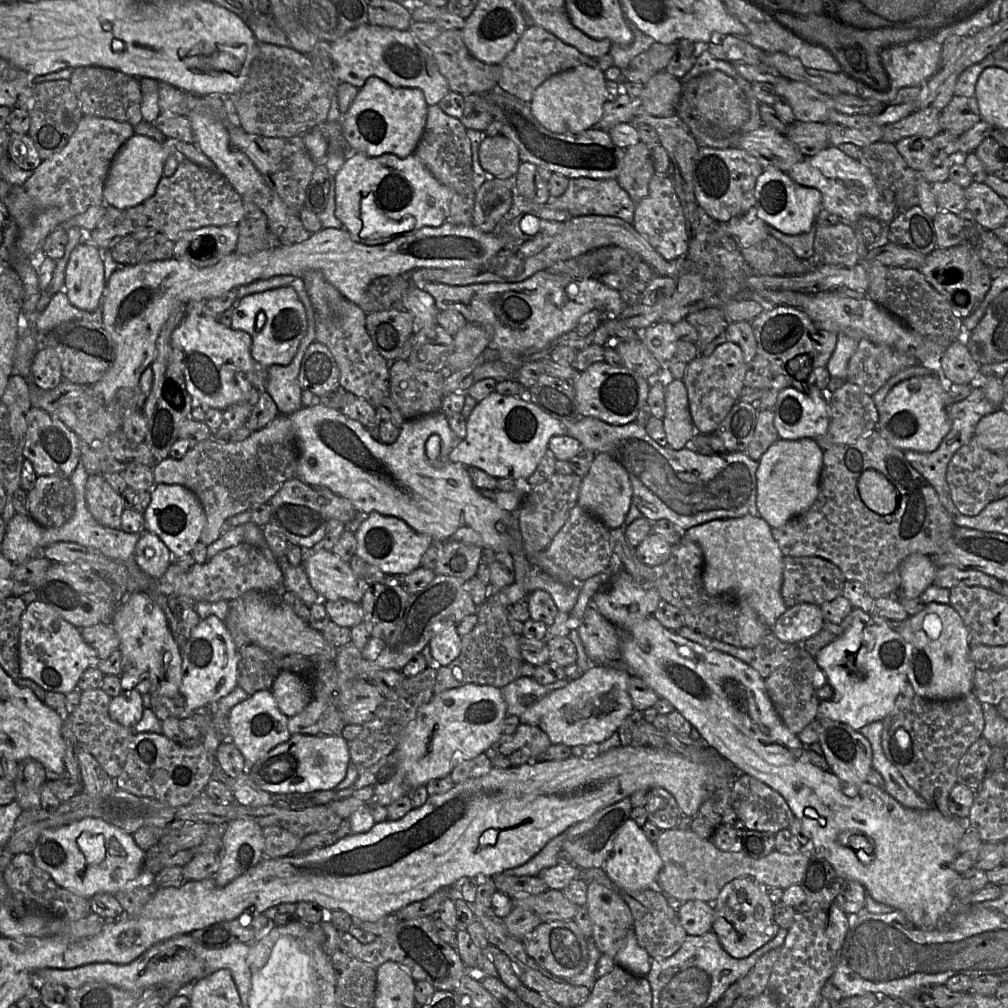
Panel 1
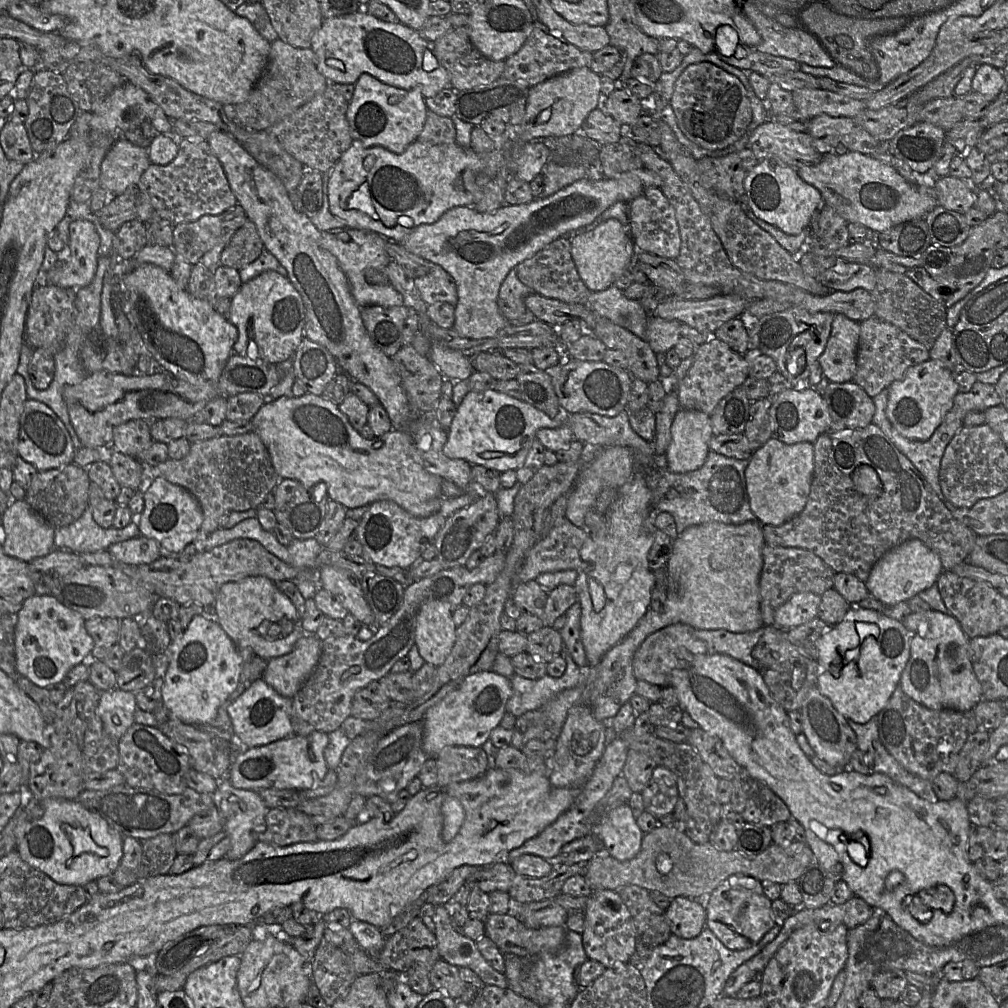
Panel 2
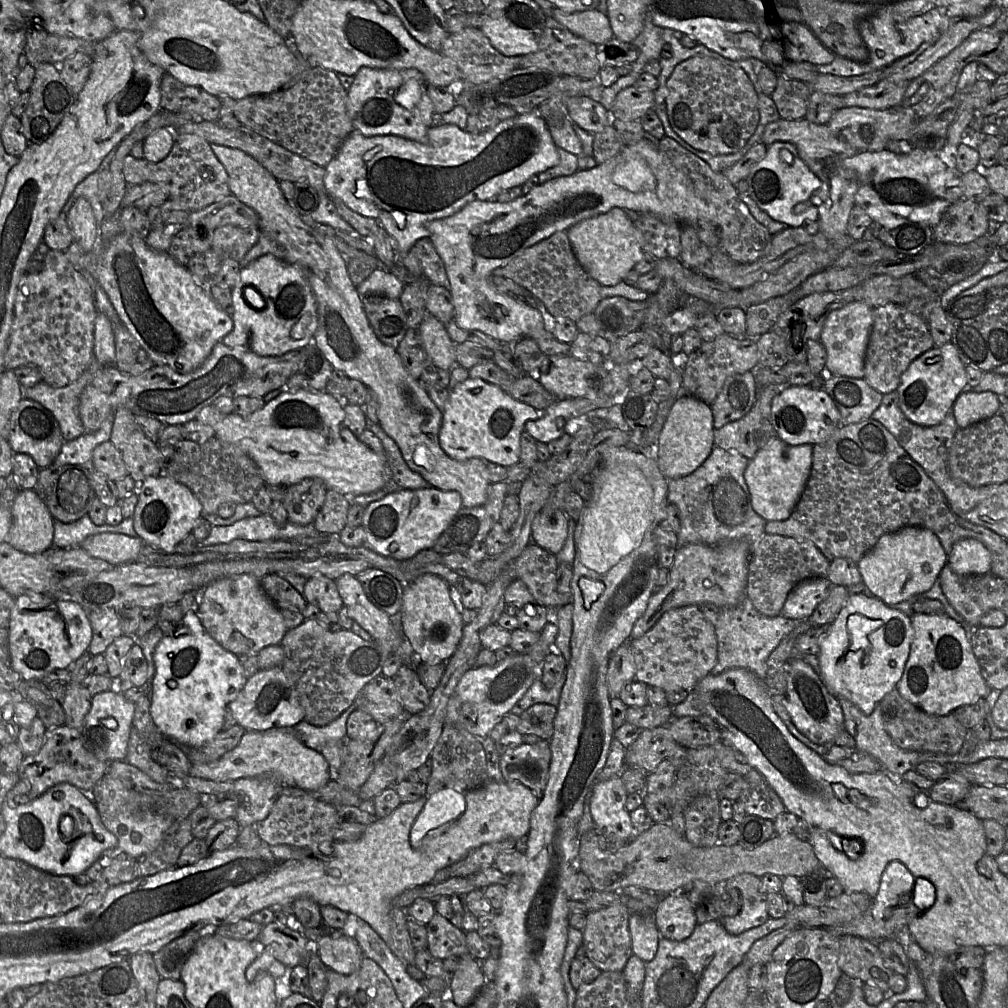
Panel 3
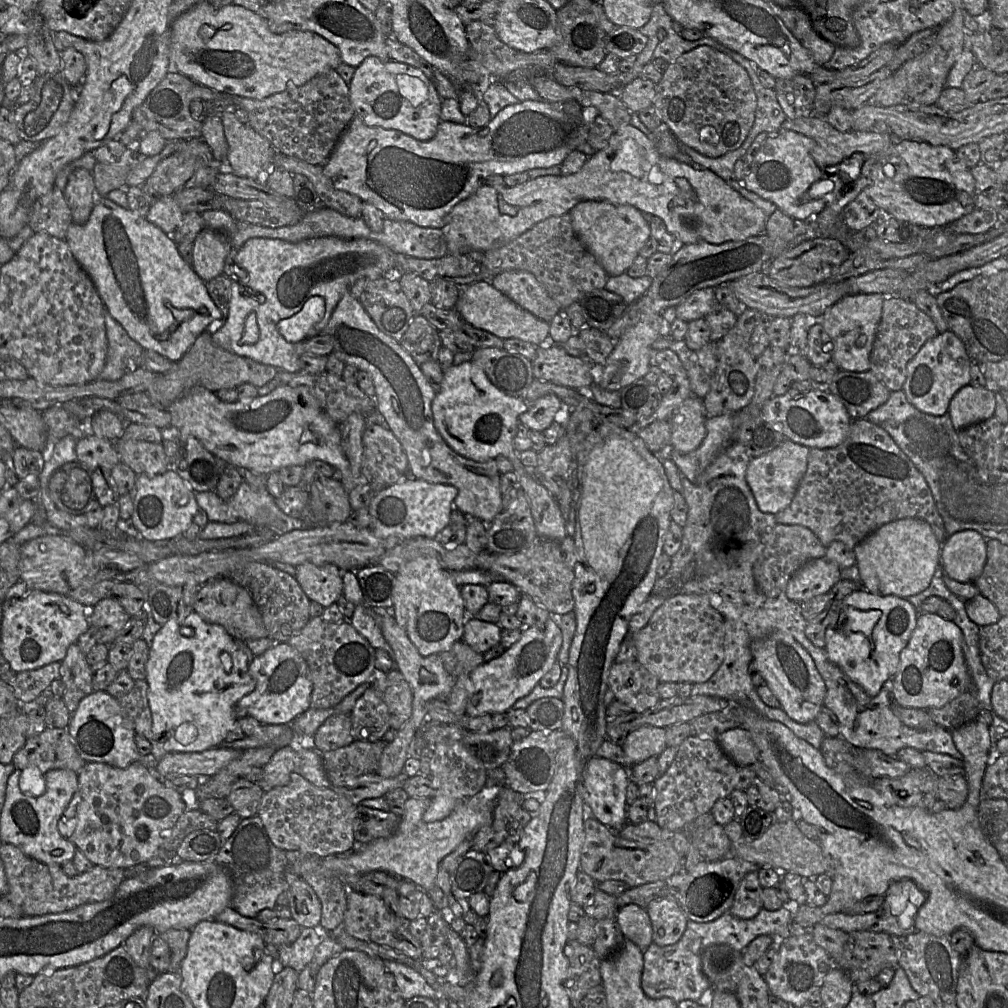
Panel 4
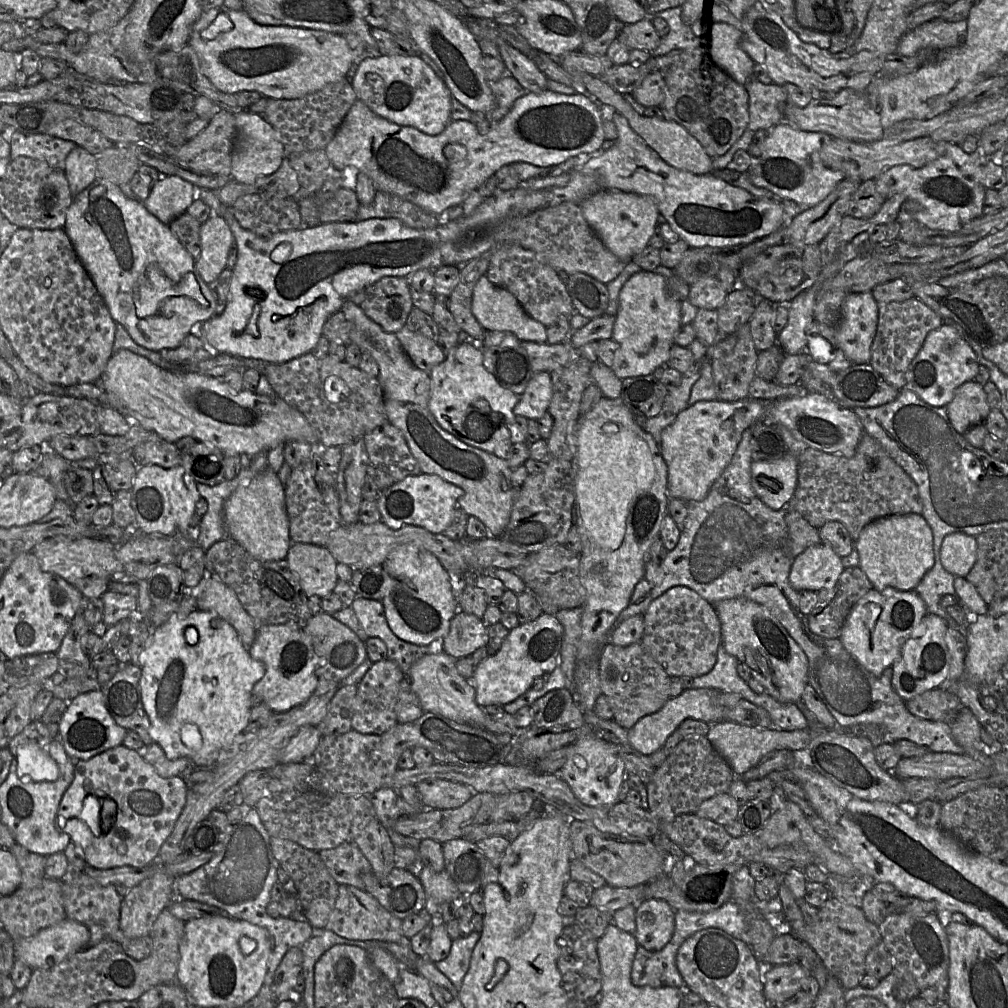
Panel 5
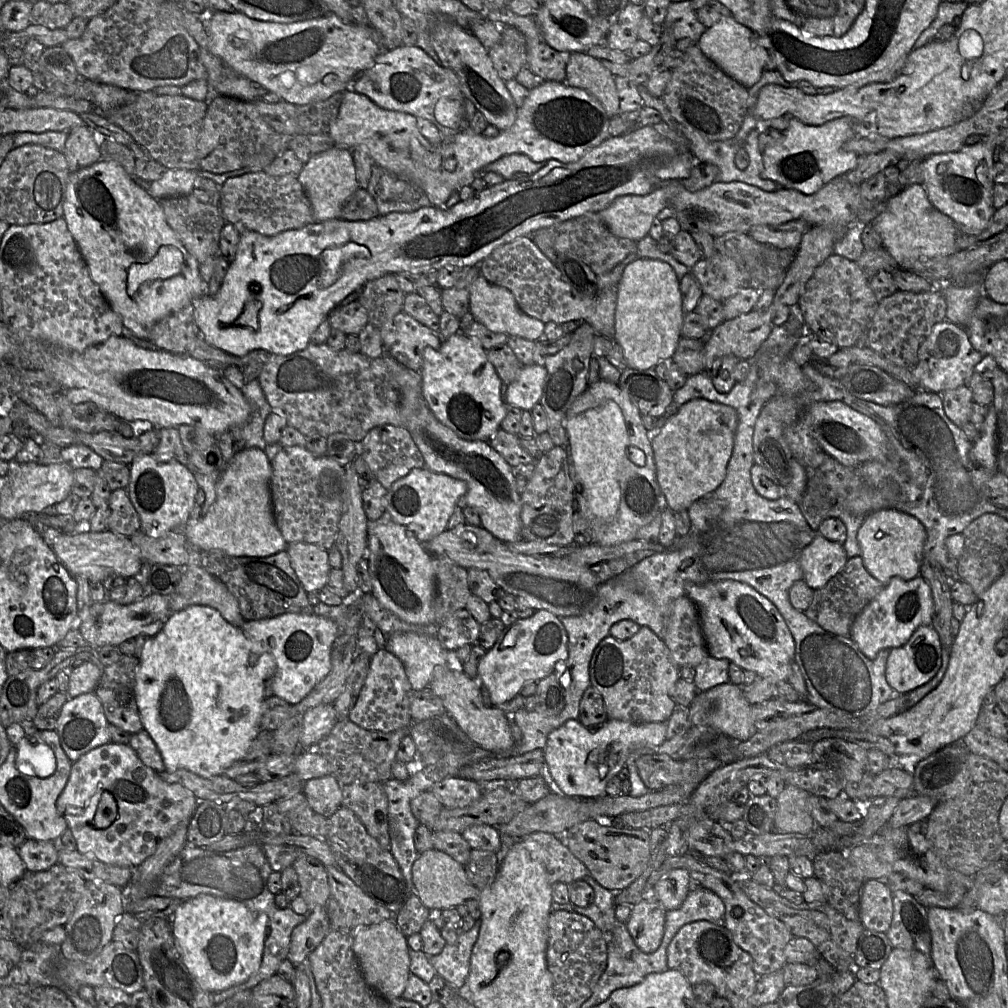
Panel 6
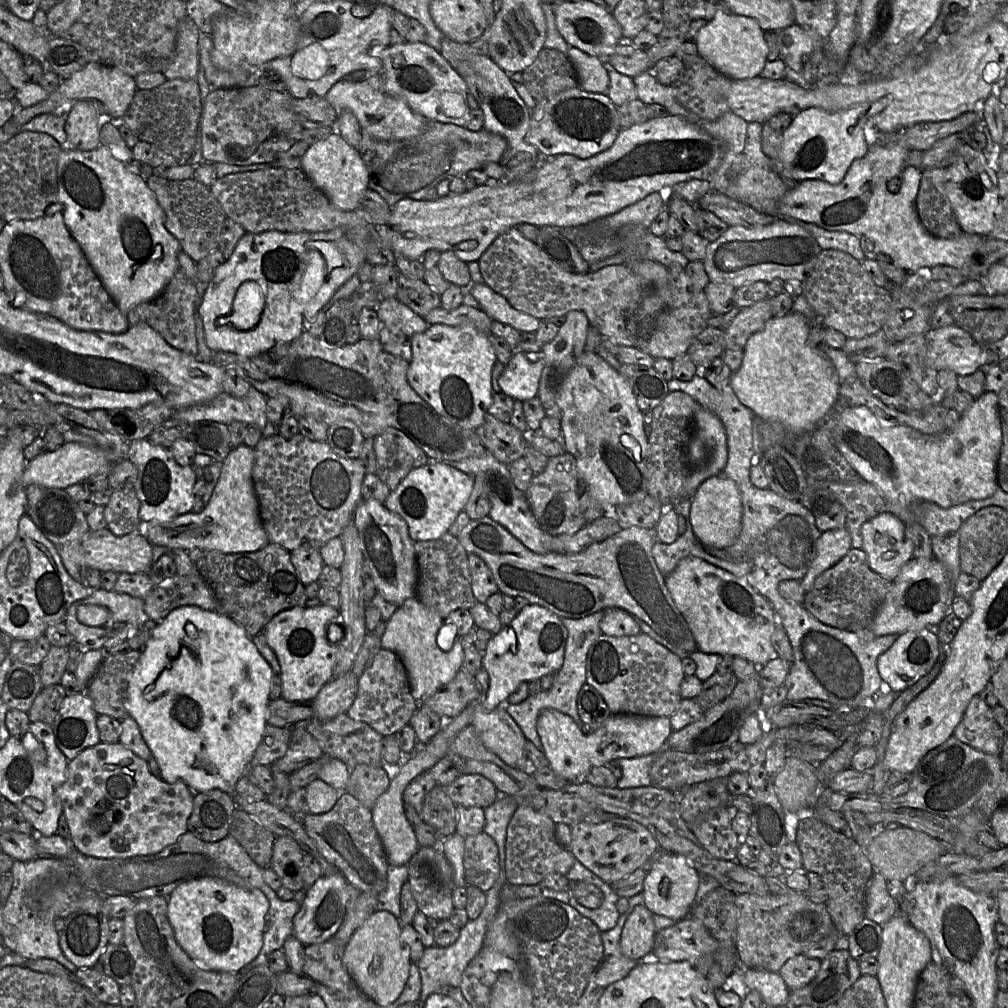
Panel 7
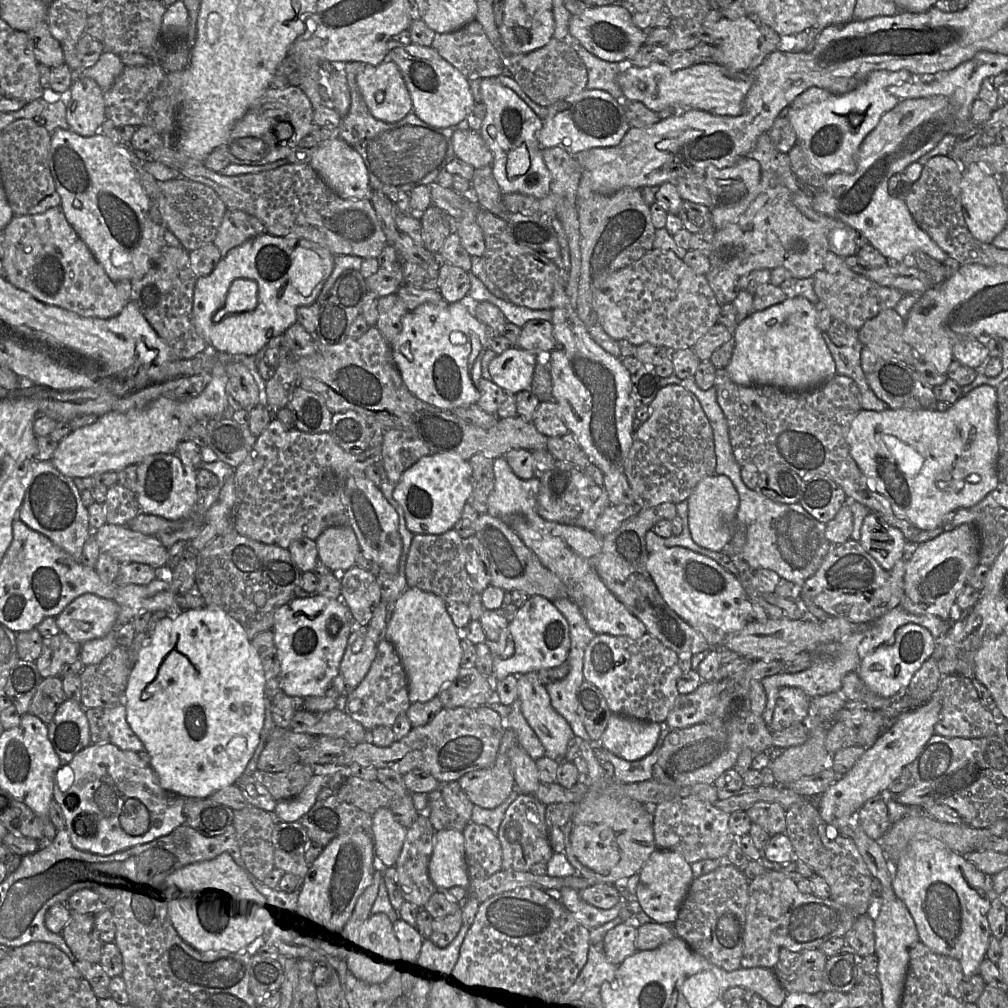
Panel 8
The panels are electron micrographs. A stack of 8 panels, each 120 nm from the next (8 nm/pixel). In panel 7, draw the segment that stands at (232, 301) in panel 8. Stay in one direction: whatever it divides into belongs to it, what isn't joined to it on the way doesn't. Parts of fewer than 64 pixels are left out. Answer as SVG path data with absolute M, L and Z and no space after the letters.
M245 281L237 289L229 315L230 323L240 330L250 330L259 322L264 307L261 286L254 281Z

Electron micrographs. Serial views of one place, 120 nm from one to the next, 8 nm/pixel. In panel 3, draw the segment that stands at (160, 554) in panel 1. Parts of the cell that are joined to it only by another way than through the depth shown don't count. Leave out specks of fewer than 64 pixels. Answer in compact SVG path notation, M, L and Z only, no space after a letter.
M99 533L86 538L79 547L93 557L119 566L134 562L143 544L141 538L118 533Z

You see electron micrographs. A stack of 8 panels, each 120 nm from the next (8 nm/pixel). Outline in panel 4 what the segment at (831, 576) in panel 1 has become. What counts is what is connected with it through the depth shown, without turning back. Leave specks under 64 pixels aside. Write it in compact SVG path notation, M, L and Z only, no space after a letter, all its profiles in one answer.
M777 524L766 534L766 544L753 566L753 578L758 590L769 598L786 593L791 577L808 561L826 556L826 548L808 528L800 525Z

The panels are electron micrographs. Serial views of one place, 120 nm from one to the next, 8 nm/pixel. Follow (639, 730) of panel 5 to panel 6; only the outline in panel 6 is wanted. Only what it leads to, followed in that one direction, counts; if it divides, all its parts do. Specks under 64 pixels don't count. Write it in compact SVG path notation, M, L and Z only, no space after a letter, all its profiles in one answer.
M728 682L717 685L705 693L709 699L714 700L711 726L737 742L747 741L757 732L751 717L751 705L744 698L740 686Z

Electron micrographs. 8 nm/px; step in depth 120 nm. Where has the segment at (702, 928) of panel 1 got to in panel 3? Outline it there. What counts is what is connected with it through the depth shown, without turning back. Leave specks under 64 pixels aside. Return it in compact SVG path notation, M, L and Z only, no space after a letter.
M682 892L664 895L653 910L653 917L660 935L674 941L687 939L698 924L692 905Z

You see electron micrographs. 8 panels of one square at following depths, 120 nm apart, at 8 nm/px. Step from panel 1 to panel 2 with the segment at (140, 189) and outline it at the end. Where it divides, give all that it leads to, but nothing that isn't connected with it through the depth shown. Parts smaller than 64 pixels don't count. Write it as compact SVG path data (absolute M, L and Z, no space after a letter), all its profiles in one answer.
M120 137L106 153L101 164L100 186L110 197L137 186L144 171L151 164L148 150Z

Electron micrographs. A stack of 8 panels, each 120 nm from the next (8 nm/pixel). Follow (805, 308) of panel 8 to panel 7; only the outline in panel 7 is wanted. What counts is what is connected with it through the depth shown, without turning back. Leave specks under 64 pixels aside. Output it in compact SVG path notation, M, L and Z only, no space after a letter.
M791 311L784 316L774 316L764 328L754 333L743 350L743 361L730 379L730 386L742 404L755 416L782 425L792 436L808 433L835 407L839 400L839 377L826 354L809 342L810 324L800 313Z

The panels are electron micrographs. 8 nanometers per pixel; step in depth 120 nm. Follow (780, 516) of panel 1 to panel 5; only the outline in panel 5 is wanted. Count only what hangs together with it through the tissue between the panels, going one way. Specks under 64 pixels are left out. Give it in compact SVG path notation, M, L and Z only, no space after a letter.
M787 453L773 461L753 461L751 485L769 508L789 508L798 486L798 458Z

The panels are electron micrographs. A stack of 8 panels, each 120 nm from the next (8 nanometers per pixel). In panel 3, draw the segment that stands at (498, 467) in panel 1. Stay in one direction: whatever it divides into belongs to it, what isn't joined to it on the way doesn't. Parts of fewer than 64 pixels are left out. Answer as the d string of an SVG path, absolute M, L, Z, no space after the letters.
M467 378L450 392L449 399L442 412L442 423L439 432L439 445L450 458L456 461L467 461L473 458L510 467L520 461L520 437L525 430L525 423L540 418L544 409L537 410L532 406L514 399L494 384L480 378Z

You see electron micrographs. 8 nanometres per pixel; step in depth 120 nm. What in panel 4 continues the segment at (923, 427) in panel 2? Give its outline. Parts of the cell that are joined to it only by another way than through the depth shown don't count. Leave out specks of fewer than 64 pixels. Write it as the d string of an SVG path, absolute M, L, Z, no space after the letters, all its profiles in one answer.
M950 330L938 333L929 339L907 365L907 376L903 391L907 400L918 410L933 416L948 412L953 396L970 384L972 365L964 344Z

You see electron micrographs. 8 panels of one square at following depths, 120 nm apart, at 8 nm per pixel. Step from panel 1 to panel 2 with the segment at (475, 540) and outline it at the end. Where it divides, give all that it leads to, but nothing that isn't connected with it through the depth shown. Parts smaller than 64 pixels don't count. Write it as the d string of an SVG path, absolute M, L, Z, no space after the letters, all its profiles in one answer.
M309 392L300 397L283 396L265 403L252 418L252 423L252 432L257 433L262 442L264 443L269 453L273 468L277 475L280 477L280 479L288 478L297 480L307 488L315 488L318 484L324 484L326 486L327 497L333 501L342 504L347 509L357 508L367 504L371 505L376 501L391 500L411 515L423 518L438 512L441 507L441 503L443 500L441 484L444 479L438 475L428 472L424 468L423 460L421 457L421 451L419 451L416 447L412 432L410 431L410 426L406 427L405 429L393 429L380 437L374 438L372 440L367 440L363 438L357 430L353 428L347 416L340 411L339 406L337 404L326 399L322 395L310 394Z

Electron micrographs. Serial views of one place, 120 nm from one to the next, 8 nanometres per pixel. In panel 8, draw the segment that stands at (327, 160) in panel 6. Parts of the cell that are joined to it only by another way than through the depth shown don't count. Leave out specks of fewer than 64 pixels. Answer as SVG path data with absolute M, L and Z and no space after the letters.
M337 136L321 142L309 163L322 180L341 198L368 198L370 182L362 156Z

